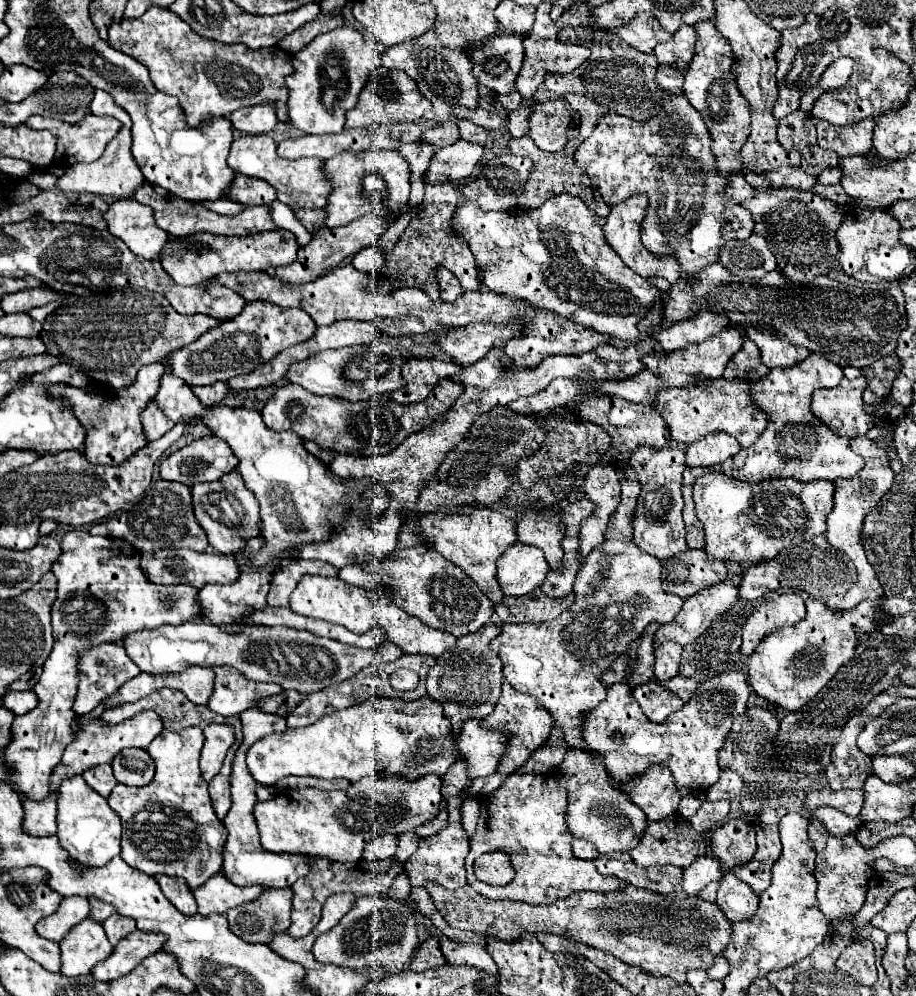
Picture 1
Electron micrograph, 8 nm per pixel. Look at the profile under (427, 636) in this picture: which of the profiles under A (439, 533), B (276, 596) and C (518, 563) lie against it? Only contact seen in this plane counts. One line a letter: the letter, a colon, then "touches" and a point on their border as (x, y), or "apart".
A: apart
B: touches (302, 576)
C: apart

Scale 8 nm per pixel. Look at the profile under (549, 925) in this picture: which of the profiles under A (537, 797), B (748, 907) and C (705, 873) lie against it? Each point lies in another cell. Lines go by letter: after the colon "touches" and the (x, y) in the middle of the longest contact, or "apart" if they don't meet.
A: touches (542, 904)
B: touches (723, 912)
C: touches (687, 893)

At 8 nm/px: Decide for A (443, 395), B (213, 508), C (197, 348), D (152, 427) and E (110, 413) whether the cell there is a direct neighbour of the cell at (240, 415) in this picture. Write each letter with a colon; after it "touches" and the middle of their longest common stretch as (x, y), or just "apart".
A: touches (278, 430)
B: touches (255, 498)
C: touches (179, 377)
D: touches (162, 413)
E: touches (158, 386)

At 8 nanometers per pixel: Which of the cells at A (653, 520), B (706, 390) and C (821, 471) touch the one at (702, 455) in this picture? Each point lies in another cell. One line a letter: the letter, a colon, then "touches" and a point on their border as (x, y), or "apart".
A: touches (684, 457)
B: touches (718, 432)
C: touches (724, 460)

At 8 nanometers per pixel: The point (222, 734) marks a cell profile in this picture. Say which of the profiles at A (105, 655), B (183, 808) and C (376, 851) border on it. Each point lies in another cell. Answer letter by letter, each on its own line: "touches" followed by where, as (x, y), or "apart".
A: apart
B: touches (199, 757)
C: apart

